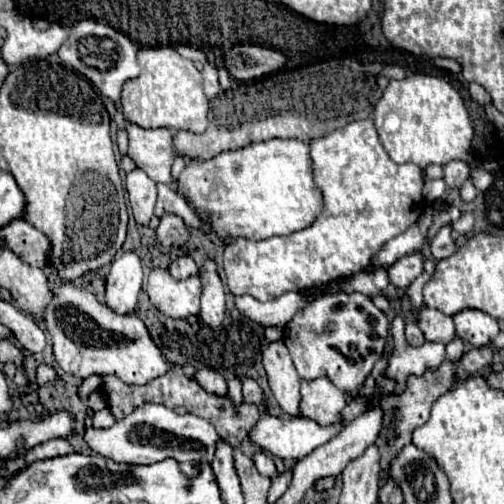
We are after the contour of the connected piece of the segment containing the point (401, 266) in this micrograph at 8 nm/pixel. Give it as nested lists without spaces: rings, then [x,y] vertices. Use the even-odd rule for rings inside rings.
[[[411,254],[411,256],[401,258],[401,262],[395,262],[389,268],[389,280],[397,288],[407,288],[421,272],[423,272],[423,256]]]

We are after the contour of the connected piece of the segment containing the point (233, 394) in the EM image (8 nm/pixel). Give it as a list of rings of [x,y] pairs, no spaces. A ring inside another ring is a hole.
[[[235,378],[235,380],[229,380],[229,398],[233,402],[233,406],[241,406],[243,404],[243,396],[241,396],[241,382]]]

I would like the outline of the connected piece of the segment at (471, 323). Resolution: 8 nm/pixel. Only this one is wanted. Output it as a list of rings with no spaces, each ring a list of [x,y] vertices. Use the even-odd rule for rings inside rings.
[[[463,310],[453,316],[457,336],[477,348],[489,346],[499,334],[499,324],[495,318],[481,310]]]

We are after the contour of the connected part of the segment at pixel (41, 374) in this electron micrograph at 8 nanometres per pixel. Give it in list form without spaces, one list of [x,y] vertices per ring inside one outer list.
[[[41,364],[39,368],[37,368],[37,384],[41,386],[41,384],[55,384],[59,380],[59,376],[57,376],[57,370],[55,370],[55,366],[51,366],[51,364]]]

